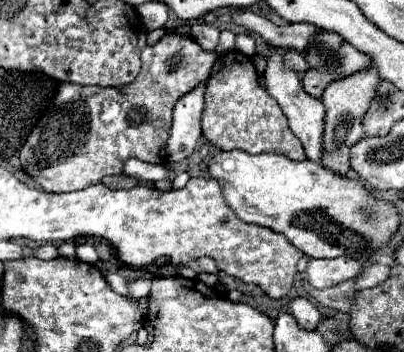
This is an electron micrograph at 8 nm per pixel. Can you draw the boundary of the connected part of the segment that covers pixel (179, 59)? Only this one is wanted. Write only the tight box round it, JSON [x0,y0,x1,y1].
[21,33,215,193]

